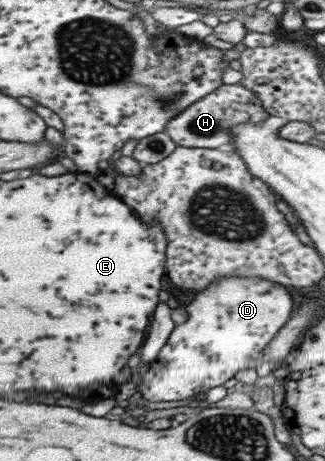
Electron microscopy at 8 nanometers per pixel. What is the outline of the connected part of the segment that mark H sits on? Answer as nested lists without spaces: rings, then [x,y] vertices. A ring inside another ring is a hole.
[[[239,84],[217,86],[210,94],[178,113],[166,124],[164,132],[179,147],[229,149],[232,145],[229,128],[242,123],[263,121],[269,114],[262,108],[260,99]]]

